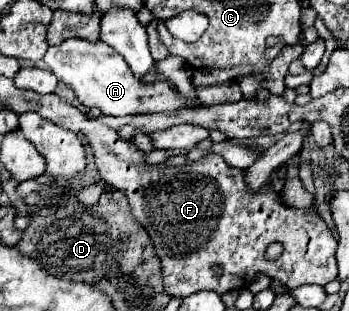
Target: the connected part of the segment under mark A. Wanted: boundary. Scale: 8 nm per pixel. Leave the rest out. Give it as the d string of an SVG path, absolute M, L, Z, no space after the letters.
M79 37L65 39L65 43L49 47L43 61L53 71L53 75L57 75L59 81L75 89L75 95L81 105L89 109L99 107L103 115L123 117L123 115L135 115L135 113L173 113L183 107L201 105L199 101L195 103L187 101L183 95L175 91L175 87L171 87L165 81L147 85L135 79L125 59L111 45L101 43L101 39L97 39L97 43L91 43L89 39L79 39Z

